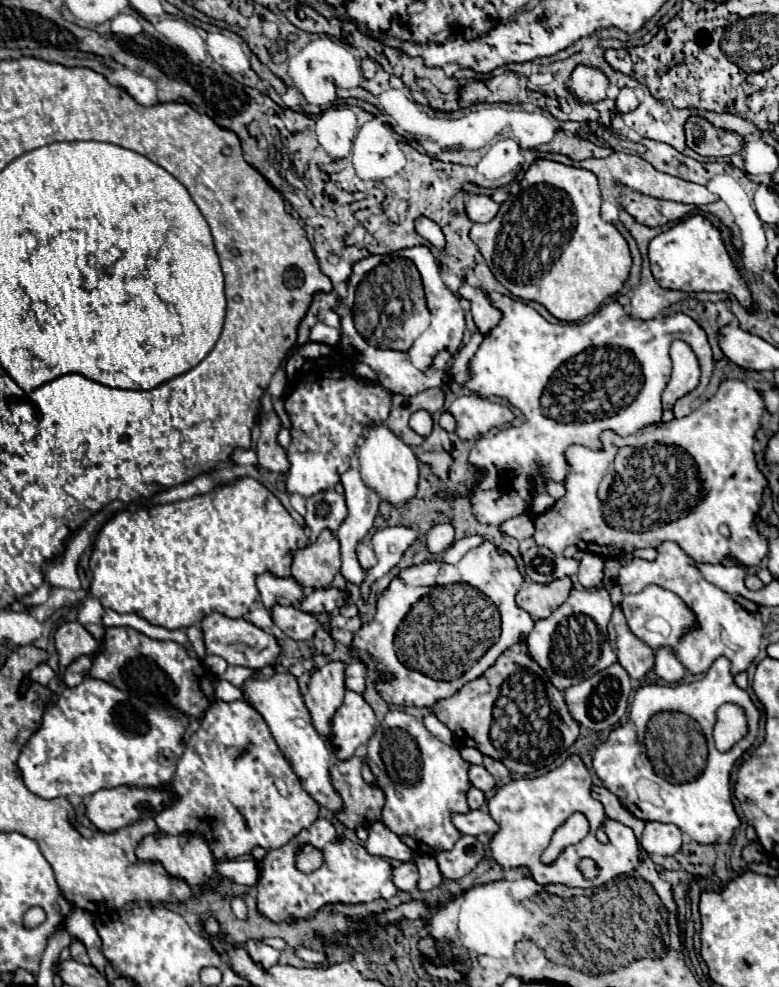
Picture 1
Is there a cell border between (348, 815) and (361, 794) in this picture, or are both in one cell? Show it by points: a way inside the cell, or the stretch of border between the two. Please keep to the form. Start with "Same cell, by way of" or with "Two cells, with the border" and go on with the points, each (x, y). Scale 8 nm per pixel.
Same cell, by way of (356, 804)

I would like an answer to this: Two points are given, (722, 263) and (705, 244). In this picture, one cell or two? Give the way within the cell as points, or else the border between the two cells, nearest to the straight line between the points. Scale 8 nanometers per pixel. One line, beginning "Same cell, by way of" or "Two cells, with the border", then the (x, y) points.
Same cell, by way of (711, 257)

